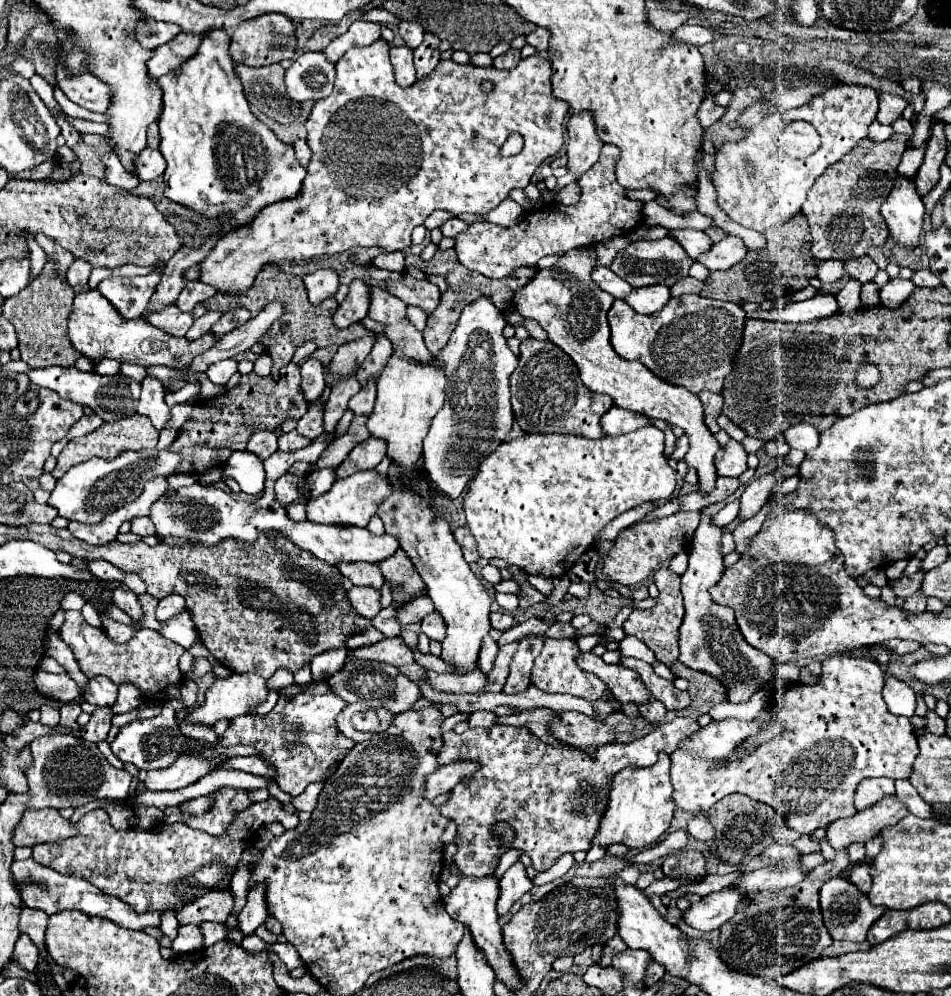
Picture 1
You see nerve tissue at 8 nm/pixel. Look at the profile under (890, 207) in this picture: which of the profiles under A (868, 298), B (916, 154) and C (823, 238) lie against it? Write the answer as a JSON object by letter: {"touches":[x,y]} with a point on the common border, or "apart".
{"A":"apart","B":{"touches":[904,174]},"C":{"touches":[883,221]}}

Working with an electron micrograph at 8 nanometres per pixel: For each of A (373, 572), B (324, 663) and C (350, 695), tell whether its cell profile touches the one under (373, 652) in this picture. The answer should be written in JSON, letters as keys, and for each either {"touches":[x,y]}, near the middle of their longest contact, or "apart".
{"A":"apart","B":{"touches":[346,657]},"C":{"touches":[374,661]}}

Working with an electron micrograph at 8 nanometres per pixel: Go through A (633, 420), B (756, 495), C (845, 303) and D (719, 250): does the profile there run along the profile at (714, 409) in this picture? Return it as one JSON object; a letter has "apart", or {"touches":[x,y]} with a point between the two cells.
{"A":"apart","B":"apart","C":"apart","D":"apart"}

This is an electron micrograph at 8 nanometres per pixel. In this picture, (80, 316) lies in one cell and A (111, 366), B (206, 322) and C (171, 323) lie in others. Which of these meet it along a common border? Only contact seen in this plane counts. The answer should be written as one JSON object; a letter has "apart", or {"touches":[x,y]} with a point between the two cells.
{"A":{"touches":[112,358]},"B":{"touches":[197,339]},"C":{"touches":[163,330]}}

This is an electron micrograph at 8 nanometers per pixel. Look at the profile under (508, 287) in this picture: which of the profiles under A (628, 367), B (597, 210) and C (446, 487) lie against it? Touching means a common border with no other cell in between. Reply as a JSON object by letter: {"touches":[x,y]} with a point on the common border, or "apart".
{"A":{"touches":[523,286]},"B":{"touches":[488,276]},"C":{"touches":[462,312]}}

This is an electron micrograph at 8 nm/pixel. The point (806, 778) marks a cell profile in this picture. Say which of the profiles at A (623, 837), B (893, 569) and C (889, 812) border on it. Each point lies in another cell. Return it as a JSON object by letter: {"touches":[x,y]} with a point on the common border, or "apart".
{"A":{"touches":[671,782]},"B":"apart","C":{"touches":[842,818]}}

